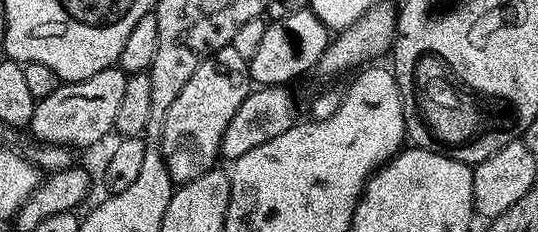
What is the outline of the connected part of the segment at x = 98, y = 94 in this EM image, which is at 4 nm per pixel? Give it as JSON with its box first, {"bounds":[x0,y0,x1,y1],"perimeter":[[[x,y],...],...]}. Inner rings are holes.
{"bounds":[28,66,127,148],"perimeter":[[[113,66],[84,81],[62,83],[56,93],[48,93],[48,97],[35,102],[28,131],[42,143],[55,143],[58,147],[86,148],[92,141],[99,140],[113,130],[116,109],[124,94],[126,81],[127,76],[117,66]]]}

